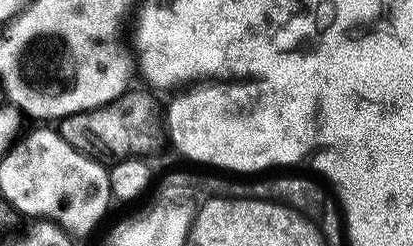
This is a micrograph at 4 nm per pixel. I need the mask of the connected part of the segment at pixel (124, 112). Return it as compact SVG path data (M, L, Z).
M130 89L106 106L60 119L59 132L63 140L67 140L71 148L98 160L140 159L152 150L159 149L161 138L163 142L163 110L157 107L156 100L148 94L150 91L145 90Z

